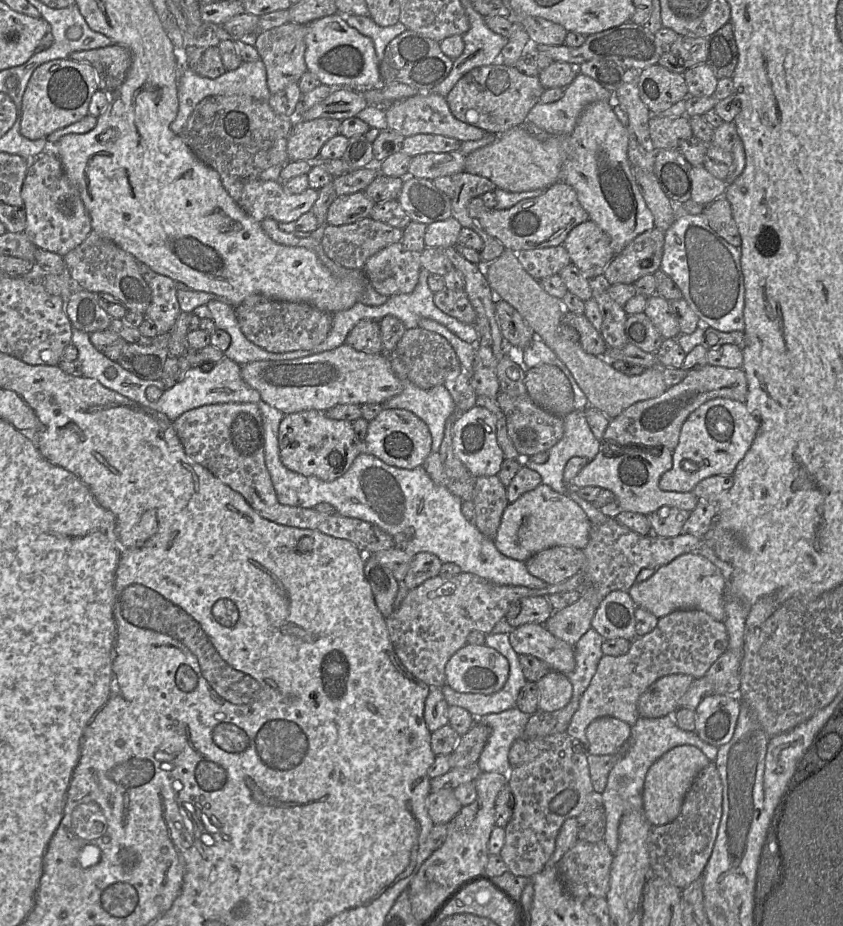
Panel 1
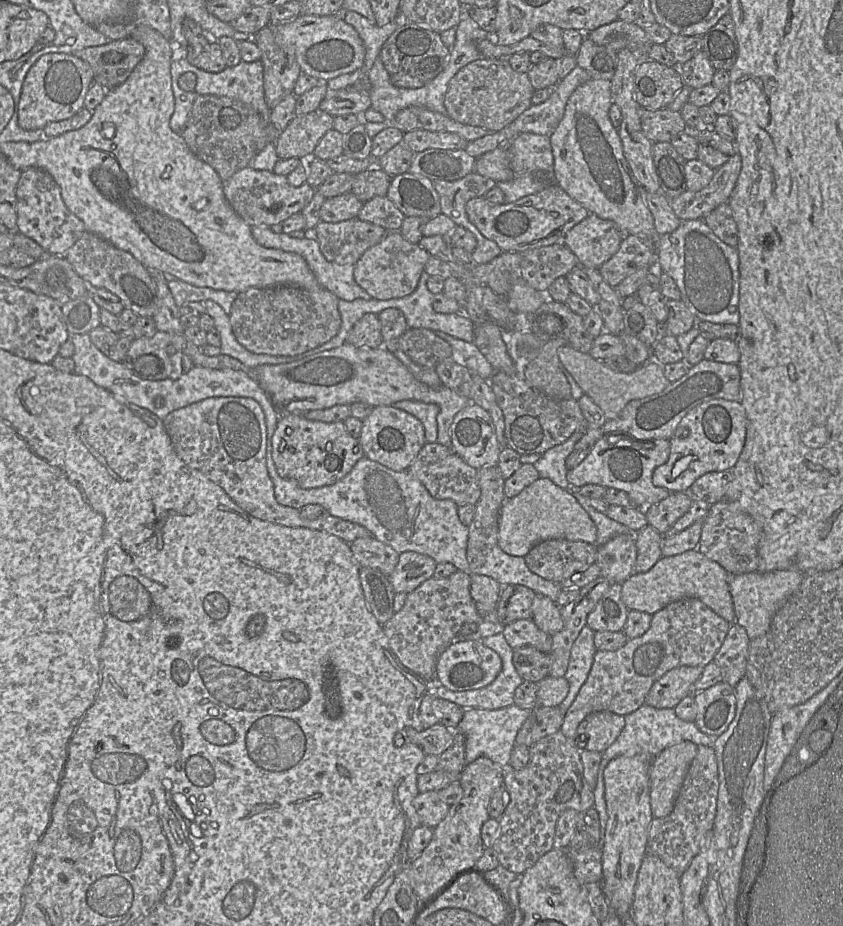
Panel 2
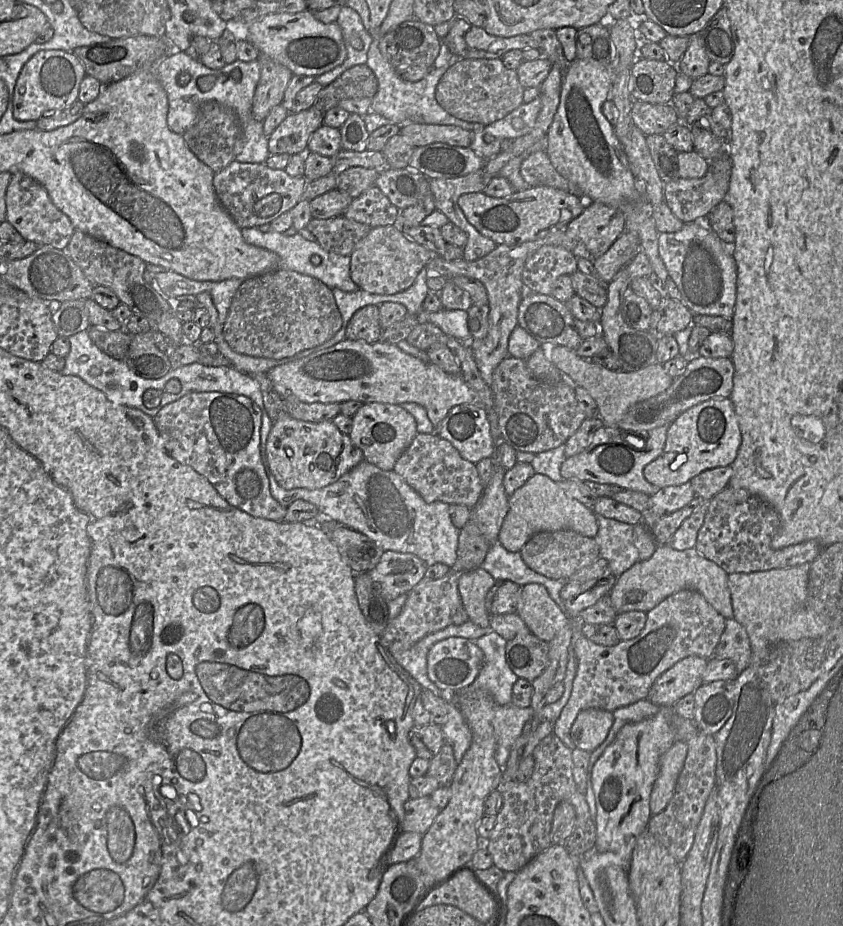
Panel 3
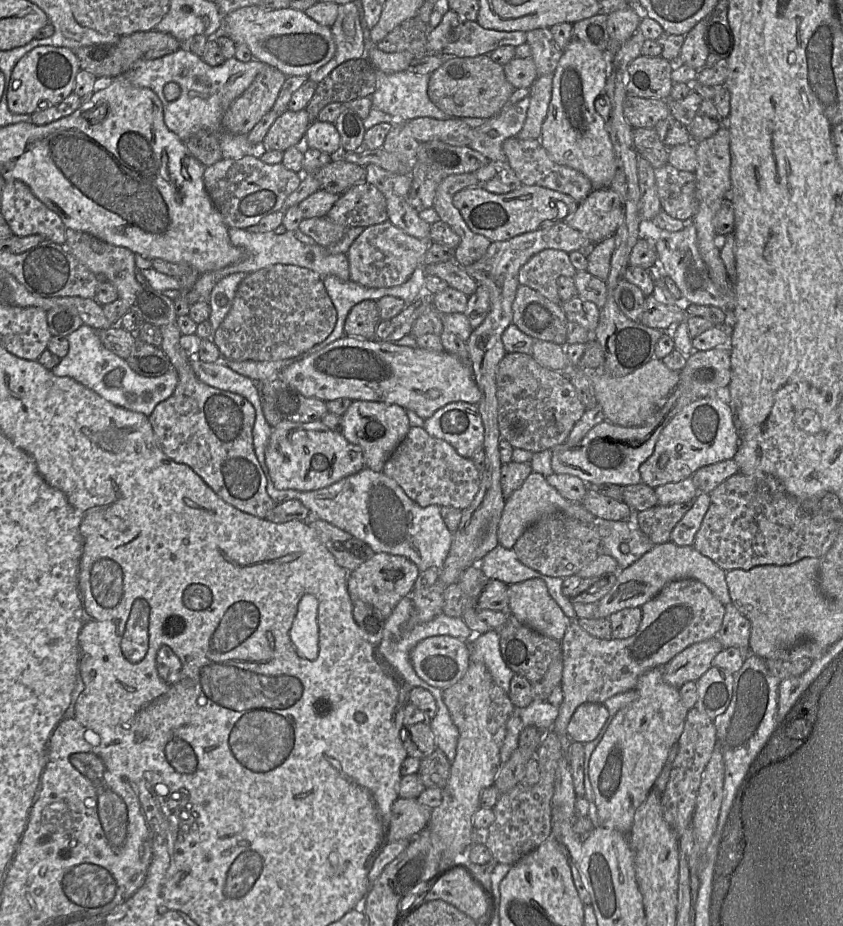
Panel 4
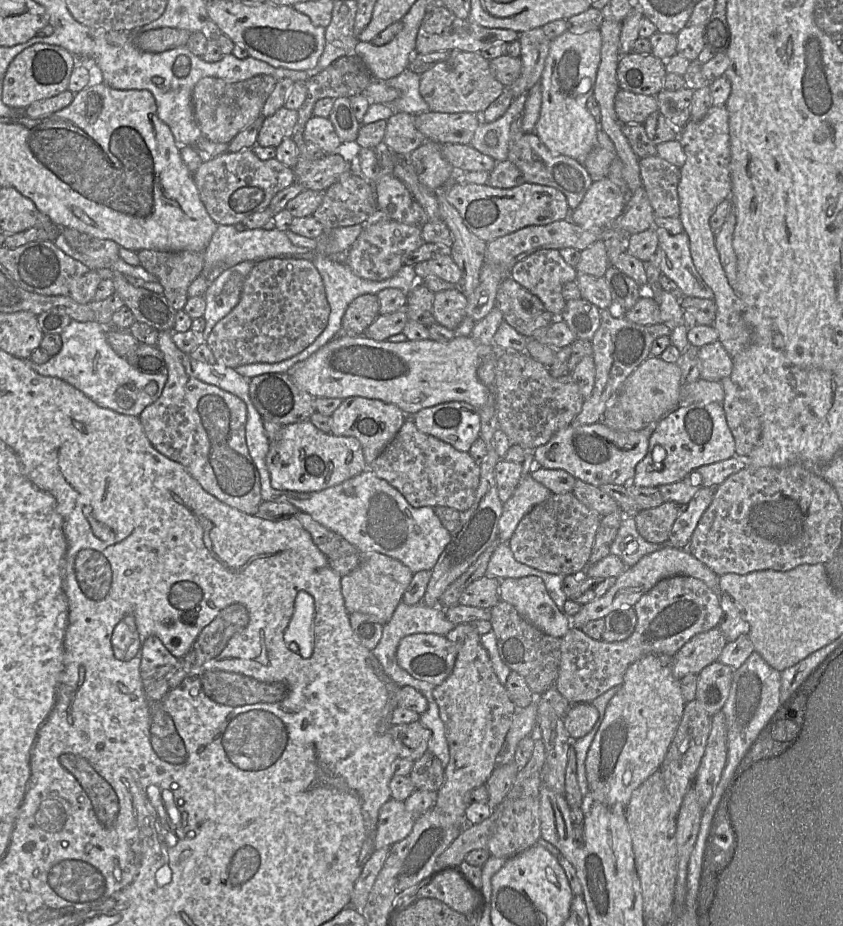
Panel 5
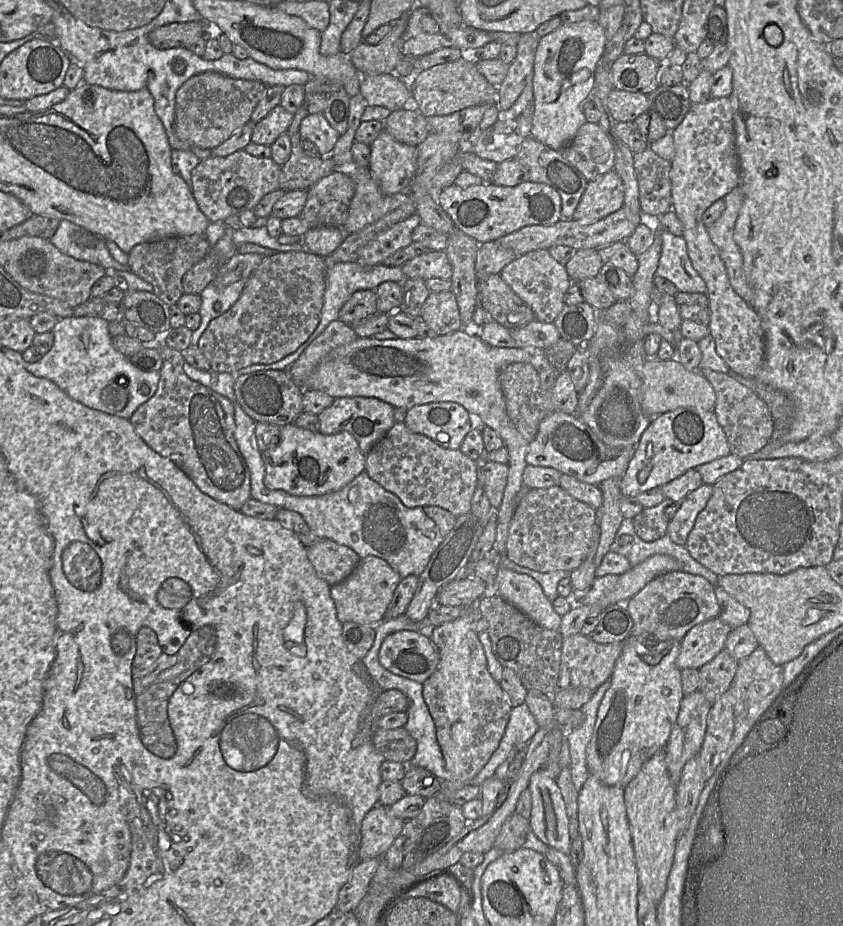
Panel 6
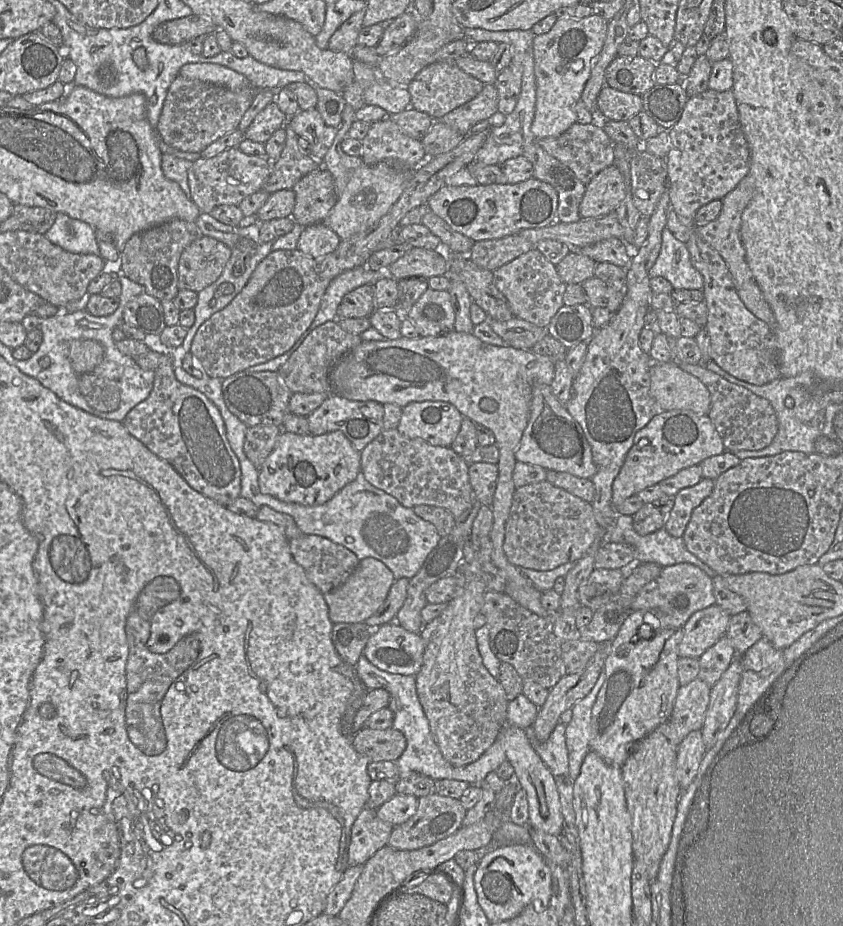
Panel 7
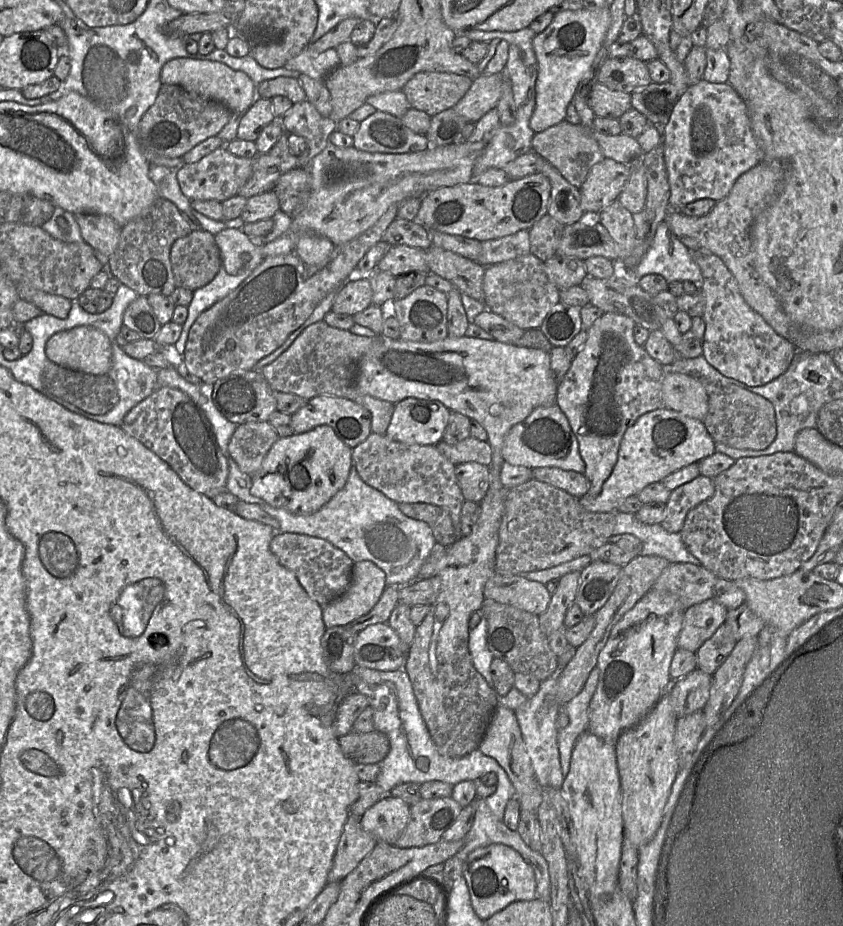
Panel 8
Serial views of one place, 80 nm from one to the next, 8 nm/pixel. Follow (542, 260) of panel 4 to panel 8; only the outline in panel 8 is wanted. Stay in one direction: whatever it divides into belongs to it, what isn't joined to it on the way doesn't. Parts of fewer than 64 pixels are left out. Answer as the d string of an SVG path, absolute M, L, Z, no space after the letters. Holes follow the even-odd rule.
M531 253L485 267L485 270L486 310L499 314L519 328L539 329L552 307L560 302L561 291L549 281L544 262Z

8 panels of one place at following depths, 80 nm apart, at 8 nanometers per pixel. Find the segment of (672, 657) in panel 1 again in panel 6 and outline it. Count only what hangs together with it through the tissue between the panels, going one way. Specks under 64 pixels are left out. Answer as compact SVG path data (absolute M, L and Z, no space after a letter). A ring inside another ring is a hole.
M686 571L665 572L648 582L626 602L633 620L631 636L651 637L653 642L681 641L695 625L719 617L714 586L704 577ZM581 633L564 637L558 688L587 688L596 691L601 684L610 680L622 647L622 642L600 644Z

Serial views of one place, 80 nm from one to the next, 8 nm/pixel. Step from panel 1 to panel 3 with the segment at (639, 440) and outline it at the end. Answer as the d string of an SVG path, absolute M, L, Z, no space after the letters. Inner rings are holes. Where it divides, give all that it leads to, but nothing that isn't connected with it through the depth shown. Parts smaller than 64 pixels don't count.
M692 355L685 371L674 378L671 386L663 393L641 401L632 406L623 418L618 422L616 428L624 432L625 438L632 437L628 433L647 432L661 426L670 426L687 409L713 398L730 398L734 385L735 368L731 358L708 358L702 355Z

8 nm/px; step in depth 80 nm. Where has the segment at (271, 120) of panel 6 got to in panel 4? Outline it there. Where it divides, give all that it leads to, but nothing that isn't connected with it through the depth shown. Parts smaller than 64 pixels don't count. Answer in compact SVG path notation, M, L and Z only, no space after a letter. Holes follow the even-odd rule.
M286 110L281 113L270 127L262 146L265 151L285 151L292 146L301 146L305 133L311 123L308 112Z

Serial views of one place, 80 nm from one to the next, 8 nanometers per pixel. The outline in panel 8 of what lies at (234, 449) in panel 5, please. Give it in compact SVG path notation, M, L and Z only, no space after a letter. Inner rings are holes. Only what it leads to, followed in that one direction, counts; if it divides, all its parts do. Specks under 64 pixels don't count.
M157 387L125 415L120 428L165 461L194 491L210 499L226 491L228 458L219 448L204 411L184 392Z

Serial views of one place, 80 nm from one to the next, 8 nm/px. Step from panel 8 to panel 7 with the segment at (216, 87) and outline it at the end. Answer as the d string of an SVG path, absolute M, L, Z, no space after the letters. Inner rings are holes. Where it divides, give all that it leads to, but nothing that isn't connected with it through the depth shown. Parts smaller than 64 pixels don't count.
M187 63L181 67L178 76L220 85L231 90L250 86L248 79L241 73L214 63Z

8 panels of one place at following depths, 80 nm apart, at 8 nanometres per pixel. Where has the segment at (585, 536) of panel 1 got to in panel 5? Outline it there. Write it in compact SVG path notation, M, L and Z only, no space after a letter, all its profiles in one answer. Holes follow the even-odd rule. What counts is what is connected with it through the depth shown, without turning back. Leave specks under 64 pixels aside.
M530 474L522 477L513 495L503 505L498 524L499 540L508 543L521 519L551 494L548 488Z

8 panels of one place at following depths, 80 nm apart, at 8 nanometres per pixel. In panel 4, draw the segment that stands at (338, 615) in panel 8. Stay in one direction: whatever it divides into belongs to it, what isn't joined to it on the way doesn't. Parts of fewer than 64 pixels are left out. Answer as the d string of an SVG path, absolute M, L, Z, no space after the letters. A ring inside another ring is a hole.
M384 552L374 555L355 570L349 572L347 589L353 602L361 600L378 609L387 619L397 603L409 596L421 571L409 559Z

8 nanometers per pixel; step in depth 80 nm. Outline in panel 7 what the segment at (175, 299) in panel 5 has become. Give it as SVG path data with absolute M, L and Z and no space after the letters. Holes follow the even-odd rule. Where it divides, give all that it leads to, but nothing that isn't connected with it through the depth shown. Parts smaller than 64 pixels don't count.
M172 219L133 234L120 252L121 274L142 285L145 293L159 301L173 301L179 292L178 263L182 252L204 234L194 222Z

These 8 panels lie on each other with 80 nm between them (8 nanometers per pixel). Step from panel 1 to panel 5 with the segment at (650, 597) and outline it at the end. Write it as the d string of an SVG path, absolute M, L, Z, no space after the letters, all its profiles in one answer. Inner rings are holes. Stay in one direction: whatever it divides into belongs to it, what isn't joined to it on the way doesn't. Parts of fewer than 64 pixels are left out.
M666 545L662 549L643 556L634 566L617 577L616 583L605 595L582 605L580 611L572 616L571 628L578 628L591 620L604 619L609 613L621 607L633 607L638 600L660 580L674 575L685 575L702 580L712 591L720 595L719 576L698 560L688 549Z

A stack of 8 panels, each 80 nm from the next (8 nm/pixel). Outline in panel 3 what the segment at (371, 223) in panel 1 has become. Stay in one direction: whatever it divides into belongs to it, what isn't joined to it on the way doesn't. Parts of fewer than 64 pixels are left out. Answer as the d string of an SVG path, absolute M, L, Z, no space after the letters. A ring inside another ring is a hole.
M342 215L328 219L313 218L306 229L315 236L316 242L324 250L350 256L356 244L369 233L371 227Z

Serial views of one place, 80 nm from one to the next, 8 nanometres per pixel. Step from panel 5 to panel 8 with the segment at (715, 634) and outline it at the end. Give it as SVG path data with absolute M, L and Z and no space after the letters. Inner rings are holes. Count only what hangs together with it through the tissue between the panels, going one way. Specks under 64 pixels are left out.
M714 597L685 609L678 648L695 653L726 621L727 610Z

